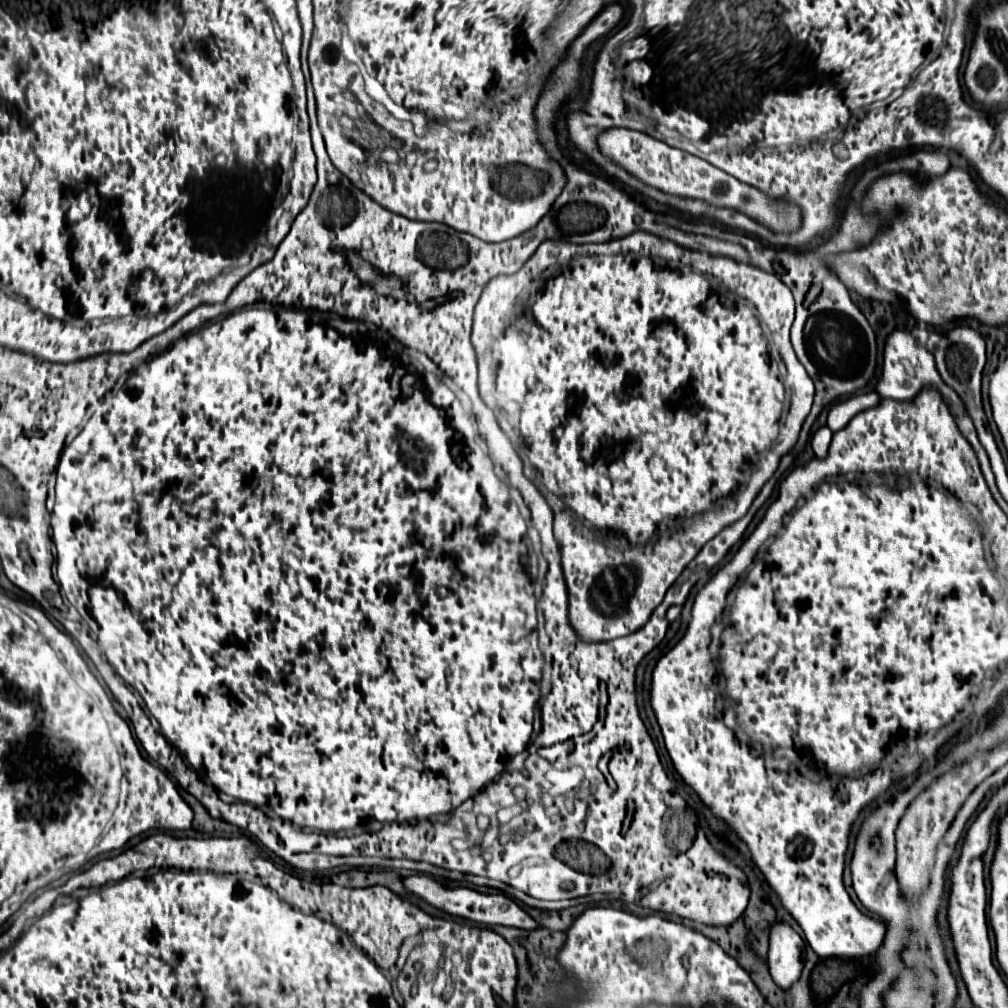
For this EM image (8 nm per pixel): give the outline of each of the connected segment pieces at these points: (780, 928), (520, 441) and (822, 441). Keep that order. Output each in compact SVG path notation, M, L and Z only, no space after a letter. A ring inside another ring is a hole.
M777 922L771 928L769 938L769 970L773 982L781 990L789 990L799 980L803 970L803 954L803 938L791 926Z
M638 230L638 231L636 231L636 232L634 232L634 233L632 233L632 234L630 234L630 235L628 235L628 236L627 236L627 238L621 238L621 240L611 240L611 242L605 242L605 243L591 243L591 244L581 244L581 245L577 245L577 244L573 244L573 243L572 243L572 242L567 242L567 241L566 241L566 240L549 240L549 242L545 242L545 244L541 244L541 246L539 246L539 247L538 247L538 249L537 249L537 250L536 250L536 252L535 252L535 253L534 253L534 254L533 254L533 256L531 256L531 258L529 258L529 260L528 260L528 261L527 261L527 262L526 262L526 263L525 263L525 264L524 264L524 265L523 265L523 267L522 267L522 268L521 268L521 270L519 270L519 272L517 272L517 274L513 274L513 276L497 276L497 278L493 278L493 280L491 280L491 282L489 282L489 284L487 284L487 286L485 286L485 290L483 290L483 296L481 296L481 300L479 300L479 304L477 304L477 308L475 308L475 322L473 322L473 336L471 336L471 342L473 342L473 346L475 346L475 350L477 350L477 364L479 364L479 392L481 392L481 398L483 398L483 400L485 400L485 404L487 404L487 406L489 406L489 408L493 408L493 410L495 410L495 416L497 416L497 422L499 422L499 426L501 426L501 428L503 428L503 430L505 430L505 432L507 432L507 436L509 436L509 438L511 438L511 442L513 442L513 444L515 444L515 446L517 446L517 450L521 450L521 452L523 452L523 454L525 454L525 456L527 456L527 458L529 458L529 460L531 460L531 464L533 464L533 466L535 466L535 468L537 468L537 470L539 470L539 472L541 472L541 476L543 476L543 484L545 484L545 488L547 488L547 490L549 490L549 492L553 492L553 494L555 494L555 496L559 496L559 498L561 498L561 500L563 500L563 504L565 504L565 506L563 506L563 510L561 510L561 512L557 512L557 514L555 514L555 526L553 526L553 528L555 528L555 536L557 536L557 540L559 540L559 544L561 544L561 564L563 564L563 574L565 574L565 582L567 582L567 588L569 588L569 620L571 620L571 626L573 626L573 628L575 628L575 632L577 632L577 634L579 634L579 638L581 638L581 640L585 640L585 642L603 642L603 640L613 640L613 638L619 638L619 636L627 636L627 634L631 634L631 632L633 632L633 630L639 630L639 628L641 628L641 626L643 626L643 624L645 624L645 622L647 622L647 620L649 620L649 616L651 616L651 612L653 612L653 610L655 610L655 608L657 608L657 606L659 606L659 604L661 604L661 600L663 600L663 596L665 596L665 592L667 592L667 588L669 588L669 586L671 586L671 584L673 584L673 582L675 582L675 580L677 580L677 576L679 576L679 574L681 574L681 572L683 572L683 568L685 568L685 566L687 566L687 564L689 564L689 562L691 562L691 560L693 560L693 558L695 558L695 556L697 556L697 552L699 552L699 550L701 550L701 548L703 548L703 544L705 544L705 542L707 542L707 540L711 540L711 538L713 538L713 536L715 536L715 534L717 534L717 532L721 532L721 530L723 530L723 528L725 528L725 526L729 526L729 524L733 524L733 522L735 522L735 520L739 520L739 518L741 518L741 516L743 516L743 514L745 514L745 512L747 512L747 510L749 510L749 506L751 506L751 500L754 500L754 499L755 499L755 498L756 498L756 496L757 496L757 494L758 494L758 493L759 493L759 492L760 492L760 491L761 491L761 489L762 489L762 487L763 487L763 484L765 484L765 483L766 483L766 482L767 482L767 481L768 481L768 480L769 480L769 478L771 478L771 474L773 474L773 472L775 472L775 468L777 468L777 464L779 464L779 458L781 458L781 456L783 456L783 454L785 454L785 452L789 452L789 450L791 450L791 448L793 448L793 444L795 444L795 442L797 442L797 436L799 436L799 430L801 430L801 424L803 424L803 418L805 418L805 416L807 416L807 414L809 414L809 410L811 410L811 404L813 404L813 392L815 392L815 390L813 390L813 388L815 388L815 386L813 386L813 380L811 380L811 378L809 378L809 376L807 376L807 372L805 372L805 368L803 368L803 366L801 366L801 362L797 362L797 356L795 356L795 354L793 354L793 346L792 346L792 344L791 344L791 341L790 341L790 329L791 329L791 326L792 326L792 324L793 324L793 312L795 312L795 302L793 302L793 294L792 294L792 292L791 292L791 290L789 290L789 288L787 288L787 286L785 286L785 284L783 284L783 282L781 282L781 280L779 280L779 278L777 278L777 276L773 276L773 274L769 274L769 272L763 272L763 270L759 270L759 268L755 268L755 266L749 266L749 264L739 264L739 262L735 262L735 260L731 260L731 258L719 258L719 256L709 256L709 254L705 254L705 252L693 252L693 250L687 250L687 248L681 248L681 246L677 246L677 244L675 244L675 242L669 242L669 240L663 240L663 238L657 238L657 236L651 236L651 233L648 233L648 232L645 232L645 231L641 231L641 230ZM521 276L531 276L531 278L529 278L529 282L527 282L527 284L525 284L525 282L521 282ZM761 326L765 326L765 328L767 328L767 332L769 332L769 336L771 336L771 342L773 342L773 346L769 346L769 348L767 348L767 344L769 344L769 340L767 340L767 334L765 334L765 328L761 328ZM513 328L515 328L515 338L505 338L505 336L507 336L507 332L509 332L509 330L513 330ZM773 348L775 348L775 350L777 350L777 352L779 352L779 356L781 356L781 362L783 362L783 366L785 366L785 374L779 374L779 370L781 370L781 368L779 368L779 366L777 366L777 364L779 364L779 360L777 360L777 356L775 356L775 352L771 352L771 350L773 350ZM763 450L767 450L767 462L759 462L759 460L757 460L757 454L759 454L759 452L763 452Z
M819 428L813 438L811 438L811 448L815 452L817 458L823 458L827 454L827 448L829 448L829 442L831 442L831 436L833 432L829 428Z

